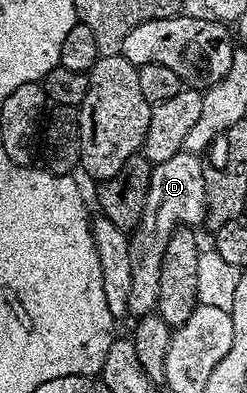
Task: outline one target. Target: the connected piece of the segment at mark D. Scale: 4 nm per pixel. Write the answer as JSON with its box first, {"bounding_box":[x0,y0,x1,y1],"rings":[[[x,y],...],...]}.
{"bounding_box":[128,153,206,319],"rings":[[[181,153],[172,156],[163,162],[153,163],[150,171],[150,187],[148,196],[144,200],[144,212],[140,216],[138,225],[129,235],[130,263],[132,264],[132,292],[128,296],[128,311],[135,319],[144,317],[145,314],[155,313],[160,292],[160,268],[164,264],[164,248],[174,231],[180,224],[190,224],[195,218],[198,224],[206,221],[206,170],[202,166],[203,159],[196,154]]]}

